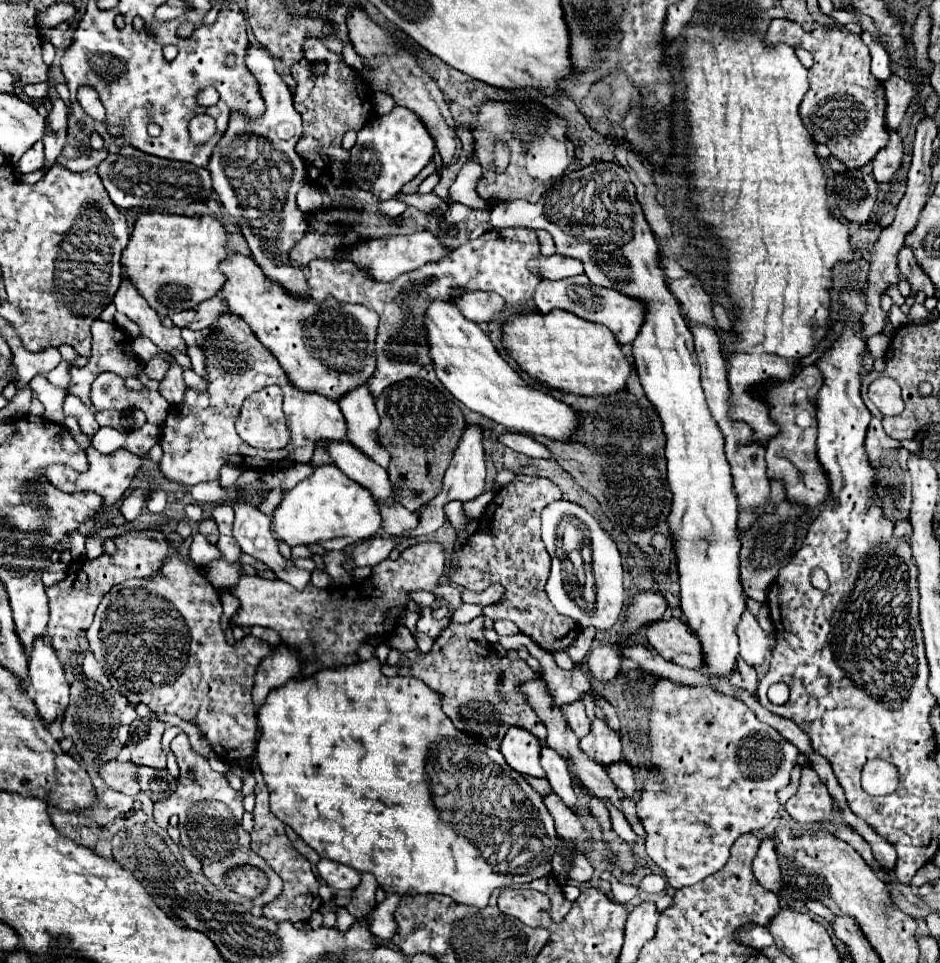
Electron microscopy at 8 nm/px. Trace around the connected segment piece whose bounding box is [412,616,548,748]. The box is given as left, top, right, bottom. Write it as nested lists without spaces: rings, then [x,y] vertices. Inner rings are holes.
[[[478,616],[468,624],[450,622],[448,628],[436,638],[432,650],[428,654],[420,654],[412,666],[412,676],[424,680],[432,690],[444,696],[444,712],[452,718],[458,730],[482,736],[482,744],[490,748],[498,748],[508,726],[522,726],[532,730],[534,736],[546,740],[546,726],[538,718],[536,710],[528,704],[520,686],[524,682],[536,680],[538,674],[528,666],[526,660],[510,660],[506,656],[498,656],[492,644],[484,636],[484,618]],[[502,678],[504,692],[508,692],[508,700],[498,700],[496,682]],[[516,688],[516,692],[514,692]]]

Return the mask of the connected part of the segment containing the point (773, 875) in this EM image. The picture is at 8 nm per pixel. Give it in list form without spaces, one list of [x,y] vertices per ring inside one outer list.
[[[762,838],[760,840],[760,848],[756,858],[752,860],[752,872],[756,876],[756,880],[760,884],[764,884],[764,888],[774,890],[776,894],[782,894],[780,888],[780,866],[776,864],[776,852],[774,852],[774,842],[772,838]]]

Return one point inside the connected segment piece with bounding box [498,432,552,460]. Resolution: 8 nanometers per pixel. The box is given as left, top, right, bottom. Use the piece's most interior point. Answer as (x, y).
(527, 445)

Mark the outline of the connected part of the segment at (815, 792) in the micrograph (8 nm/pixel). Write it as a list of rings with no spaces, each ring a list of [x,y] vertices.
[[[802,768],[802,780],[796,794],[786,802],[788,814],[798,822],[826,822],[832,816],[830,796],[812,768]]]

